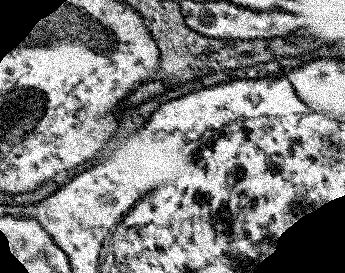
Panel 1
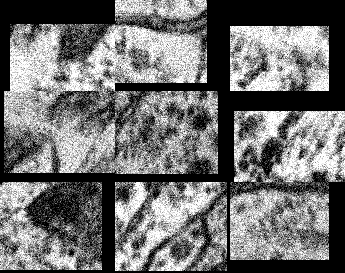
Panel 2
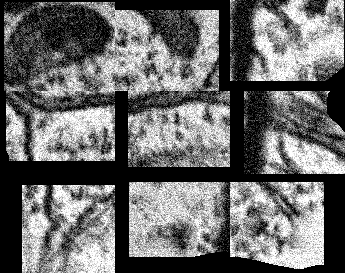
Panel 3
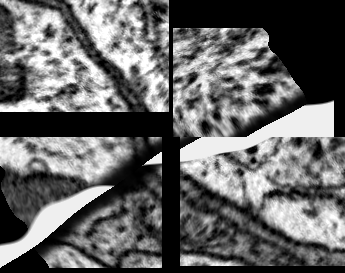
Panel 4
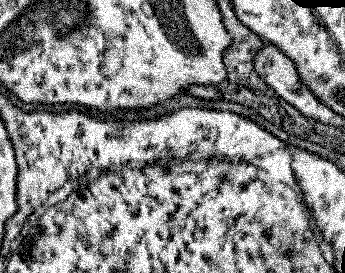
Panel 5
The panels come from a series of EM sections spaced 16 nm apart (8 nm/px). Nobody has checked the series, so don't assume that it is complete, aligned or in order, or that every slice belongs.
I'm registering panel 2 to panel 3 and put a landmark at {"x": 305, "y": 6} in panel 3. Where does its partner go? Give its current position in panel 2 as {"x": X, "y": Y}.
{"x": 131, "y": 190}

